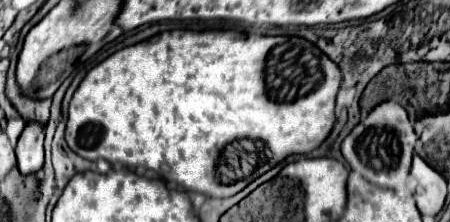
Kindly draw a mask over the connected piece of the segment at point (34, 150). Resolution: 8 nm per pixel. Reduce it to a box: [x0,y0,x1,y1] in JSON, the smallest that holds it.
[16,123,44,175]

